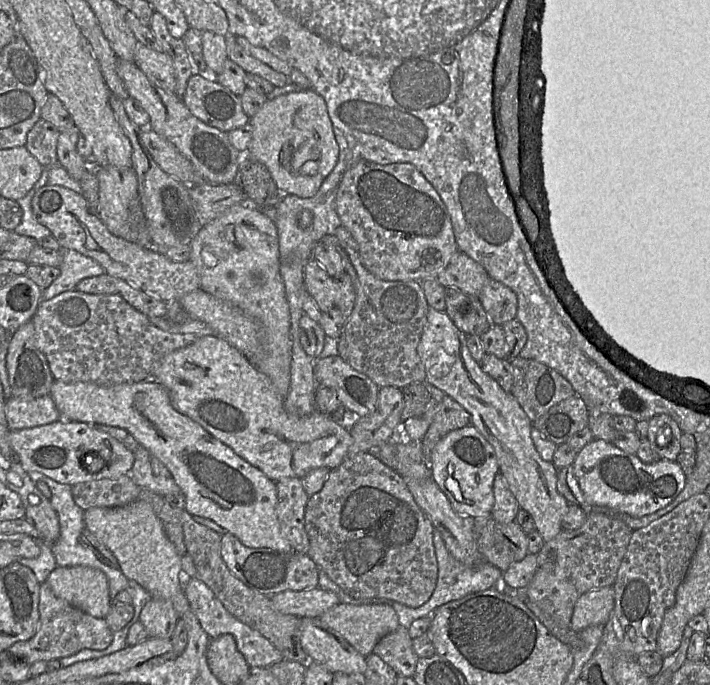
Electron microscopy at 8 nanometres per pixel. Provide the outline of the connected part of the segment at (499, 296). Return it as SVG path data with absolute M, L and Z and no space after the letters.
M488 277L478 298L494 325L516 319L517 296L504 284Z

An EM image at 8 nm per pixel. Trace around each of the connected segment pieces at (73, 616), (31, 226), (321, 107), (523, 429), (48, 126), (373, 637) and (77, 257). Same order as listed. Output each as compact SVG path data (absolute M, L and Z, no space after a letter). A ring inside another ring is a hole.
M47 582L40 584L39 590L39 627L29 640L13 644L9 653L30 666L37 661L60 660L74 655L83 649L104 650L113 640L113 631L105 618L96 618L75 608L57 597Z
M43 169L40 178L34 184L32 189L29 190L29 192L24 197L16 201L22 210L22 218L19 225L14 229L14 233L34 238L38 243L43 238L51 236L52 234L45 226L38 223L34 218L31 208L31 200L37 190L47 184L48 177L48 170Z
M301 89L267 100L250 118L252 139L243 157L263 164L283 195L313 197L334 169L339 147L327 106L313 89Z
M429 306L418 354L425 369L427 383L435 386L460 404L471 416L473 425L494 448L501 474L519 507L534 520L544 542L562 532L561 523L570 505L557 491L557 471L552 462L543 460L531 439L533 422L515 397L506 391L471 356L466 335L451 321L446 312Z
M40 118L27 134L24 147L46 169L58 165L57 142L59 133L50 122Z
M381 601L362 604L339 603L321 614L319 619L340 634L364 657L372 654L377 642L400 625L391 603Z
M63 250L63 259L58 267L59 276L51 285L43 289L43 299L48 300L56 295L70 290L76 290L76 285L84 278L105 274L105 269L95 260L75 250Z

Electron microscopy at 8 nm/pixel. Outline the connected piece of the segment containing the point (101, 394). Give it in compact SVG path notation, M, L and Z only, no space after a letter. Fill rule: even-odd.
M154 379L113 386L54 380L49 395L64 420L127 430L166 466L184 496L184 510L192 516L214 521L247 547L293 551L281 533L276 515L277 483L200 424L178 412L162 384Z

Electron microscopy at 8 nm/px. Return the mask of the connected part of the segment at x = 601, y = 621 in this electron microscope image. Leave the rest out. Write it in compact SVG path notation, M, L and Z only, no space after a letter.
M612 586L586 592L579 597L574 606L571 629L580 632L589 626L605 626L614 605L615 598Z

